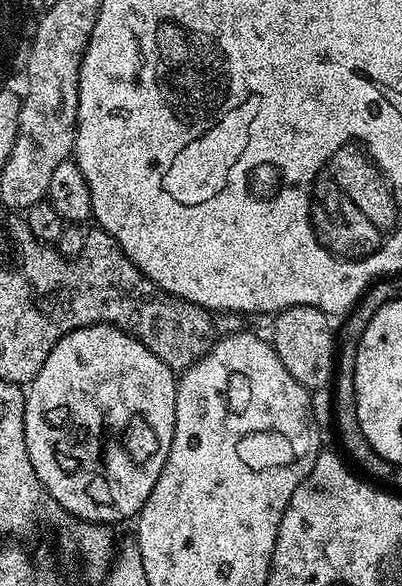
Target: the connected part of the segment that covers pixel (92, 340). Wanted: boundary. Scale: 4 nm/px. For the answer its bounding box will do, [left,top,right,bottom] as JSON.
[24,325,177,523]

